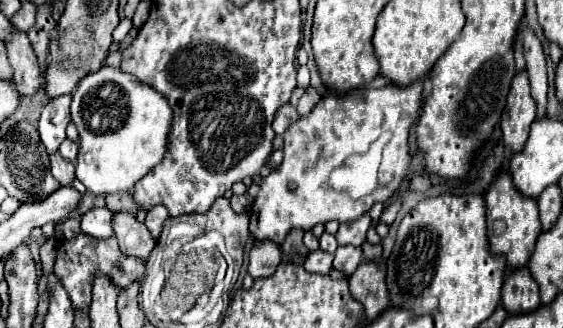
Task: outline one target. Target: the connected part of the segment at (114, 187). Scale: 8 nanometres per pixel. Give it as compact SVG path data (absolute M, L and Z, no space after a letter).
M103 65L95 73L87 73L79 81L71 101L71 117L79 129L79 141L81 141L77 159L77 179L95 195L131 191L133 185L163 159L167 151L171 115L173 113L169 111L169 103L165 103L165 97L157 93L153 87L139 83L137 77L133 75L107 65Z

